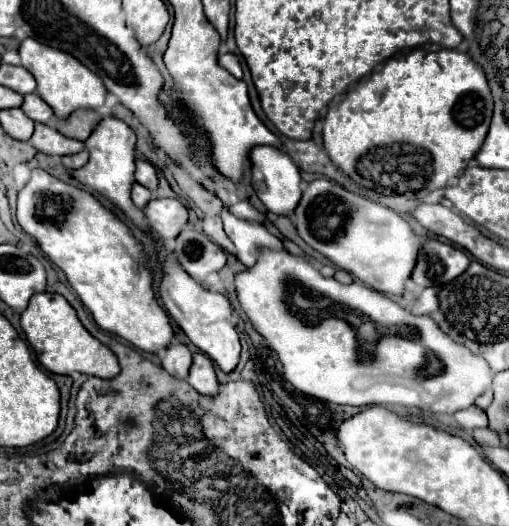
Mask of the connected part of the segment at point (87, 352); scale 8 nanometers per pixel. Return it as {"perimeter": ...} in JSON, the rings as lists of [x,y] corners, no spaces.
{"perimeter":[[[41,292],[31,296],[27,310],[21,314],[21,328],[25,330],[27,342],[35,350],[37,360],[49,372],[55,374],[81,372],[97,378],[115,378],[119,374],[117,356],[85,330],[75,310],[61,294]]]}

